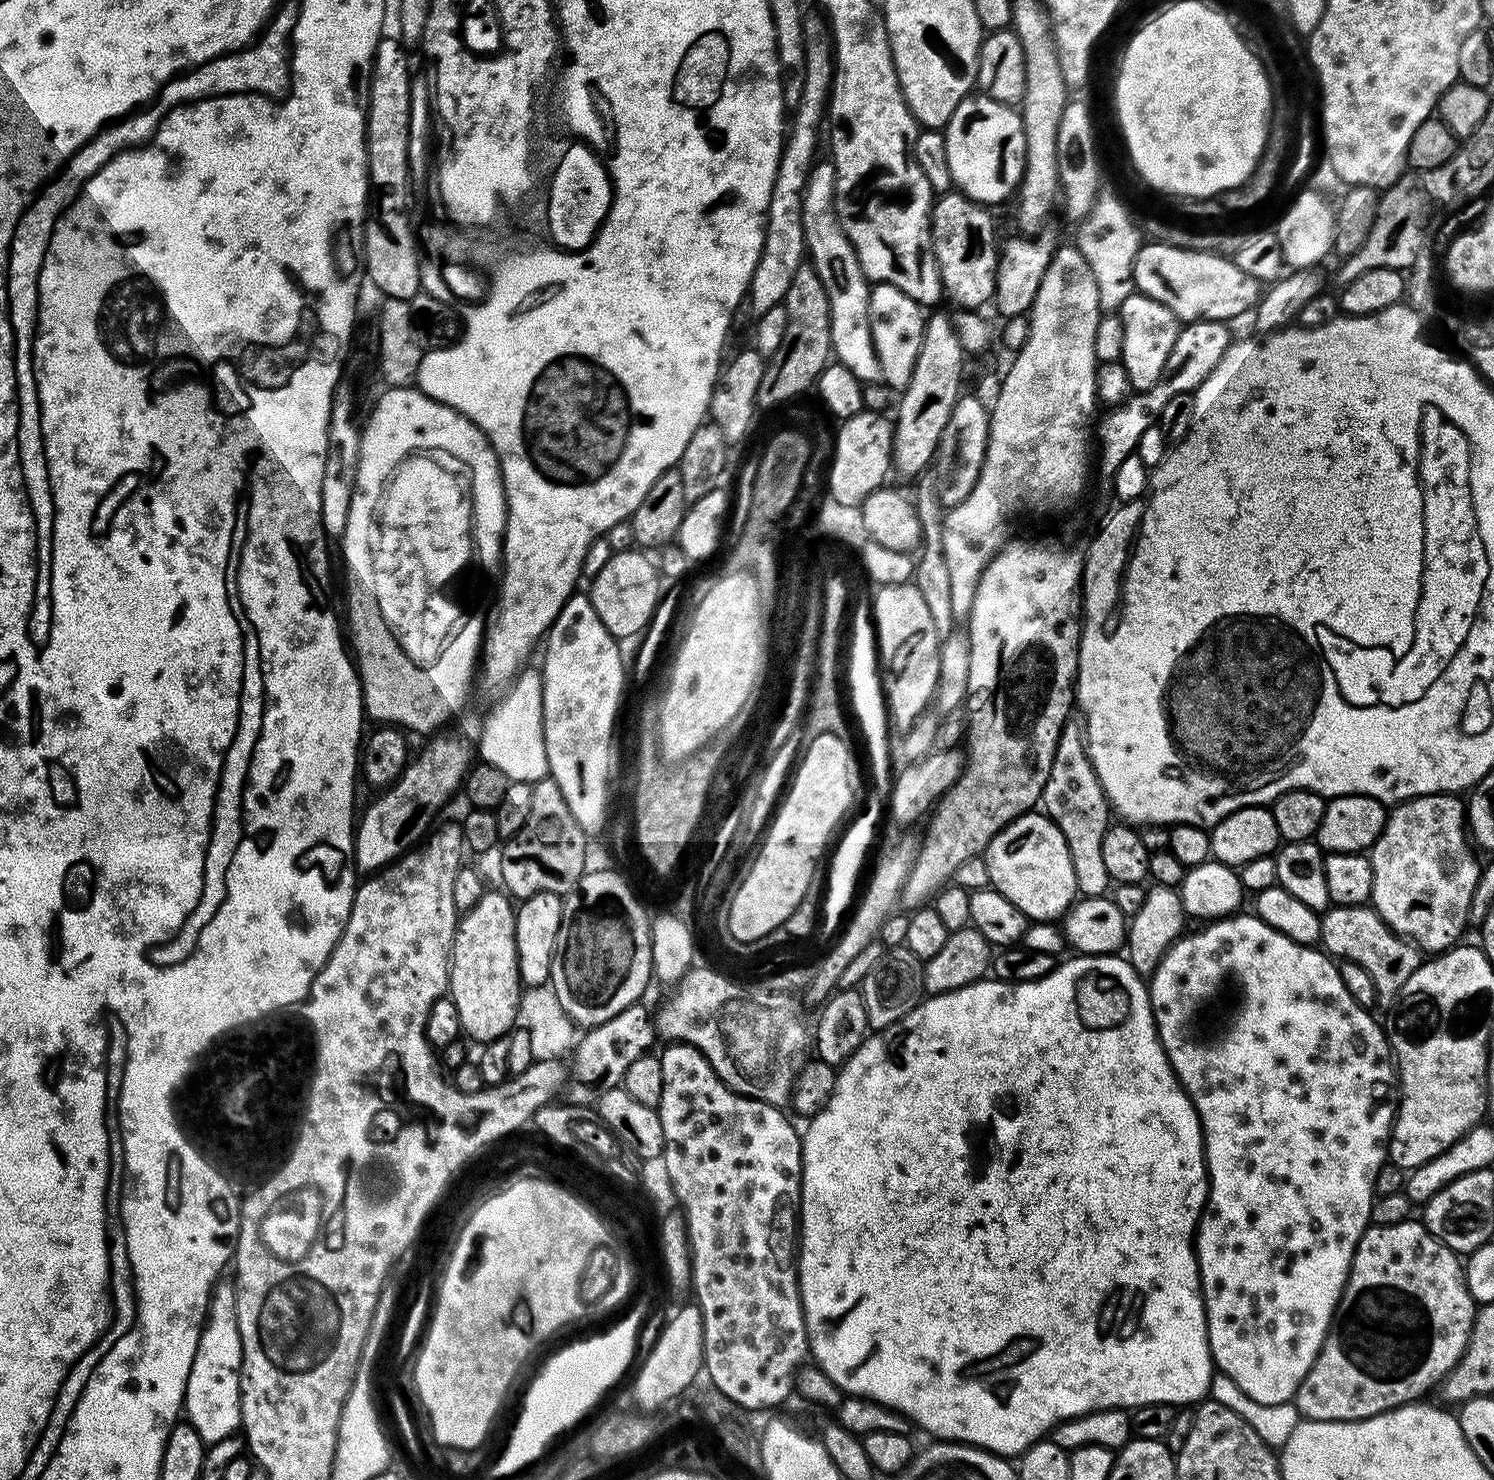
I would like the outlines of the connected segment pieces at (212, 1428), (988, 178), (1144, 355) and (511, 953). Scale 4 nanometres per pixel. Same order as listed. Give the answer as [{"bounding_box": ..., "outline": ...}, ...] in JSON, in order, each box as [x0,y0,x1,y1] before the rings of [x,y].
[{"bounding_box":[183,1278,244,1445],"outline":[[[221,1278],[216,1281],[210,1293],[208,1314],[204,1327],[200,1329],[198,1350],[194,1354],[194,1362],[190,1366],[184,1391],[183,1411],[186,1413],[187,1423],[191,1424],[195,1432],[204,1439],[205,1445],[222,1442],[241,1427],[239,1376],[243,1359],[244,1347],[236,1317],[236,1285],[231,1279]]]},{"bounding_box":[943,94,1026,206],"outline":[[[969,94],[954,110],[947,128],[943,129],[946,142],[946,158],[950,162],[952,183],[964,195],[985,206],[1000,204],[1008,195],[1017,191],[1023,178],[1024,159],[1026,158],[1026,134],[1023,118],[1015,107],[994,102],[983,94]]]},{"bounding_box":[1118,294,1182,389],"outline":[[[1139,294],[1128,296],[1122,302],[1118,311],[1118,317],[1120,317],[1120,320],[1118,320],[1119,327],[1124,330],[1122,350],[1120,351],[1124,368],[1128,372],[1133,389],[1148,389],[1158,383],[1160,377],[1164,375],[1167,359],[1170,358],[1170,352],[1174,348],[1175,340],[1182,329],[1181,321],[1177,320],[1176,315],[1170,309],[1162,306],[1162,302],[1154,302],[1154,298]]]},{"bounding_box":[448,891,522,1046],"outline":[[[485,891],[477,898],[476,904],[459,917],[450,953],[448,992],[458,1010],[460,1031],[465,1037],[477,1040],[480,1046],[507,1037],[520,1015],[522,981],[520,963],[516,957],[516,908],[513,901],[503,891],[500,892]]]}]

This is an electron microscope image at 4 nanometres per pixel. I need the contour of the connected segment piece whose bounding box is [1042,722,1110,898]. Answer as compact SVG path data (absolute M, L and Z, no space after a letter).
M1069 722L1060 731L1054 766L1044 787L1042 808L1058 826L1058 830L1062 830L1070 846L1079 895L1084 898L1100 898L1110 887L1106 862L1102 862L1102 838L1110 827L1110 805L1088 757L1085 729L1079 723L1076 724Z

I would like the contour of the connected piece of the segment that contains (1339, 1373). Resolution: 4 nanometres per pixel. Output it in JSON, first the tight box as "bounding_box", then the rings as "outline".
{"bounding_box":[1294,1218,1478,1420],"outline":[[[1409,1218],[1396,1224],[1372,1224],[1360,1238],[1353,1255],[1351,1268],[1348,1272],[1348,1281],[1343,1288],[1340,1301],[1332,1316],[1332,1323],[1326,1333],[1324,1344],[1316,1356],[1309,1372],[1297,1389],[1294,1405],[1306,1420],[1365,1420],[1388,1412],[1391,1408],[1399,1408],[1401,1404],[1410,1404],[1419,1401],[1428,1391],[1435,1389],[1438,1382],[1443,1381],[1449,1371],[1460,1362],[1460,1357],[1468,1348],[1468,1339],[1472,1333],[1472,1323],[1476,1320],[1478,1305],[1473,1300],[1470,1290],[1464,1281],[1464,1265],[1461,1257],[1450,1246],[1434,1238],[1419,1219]]]}

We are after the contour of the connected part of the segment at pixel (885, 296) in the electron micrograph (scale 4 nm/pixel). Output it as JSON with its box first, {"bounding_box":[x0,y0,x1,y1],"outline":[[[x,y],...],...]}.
{"bounding_box":[868,284,925,390],"outline":[[[876,284],[868,297],[868,316],[872,320],[872,341],[884,371],[884,380],[889,388],[903,390],[912,376],[922,346],[925,309],[902,290],[889,284]]]}

